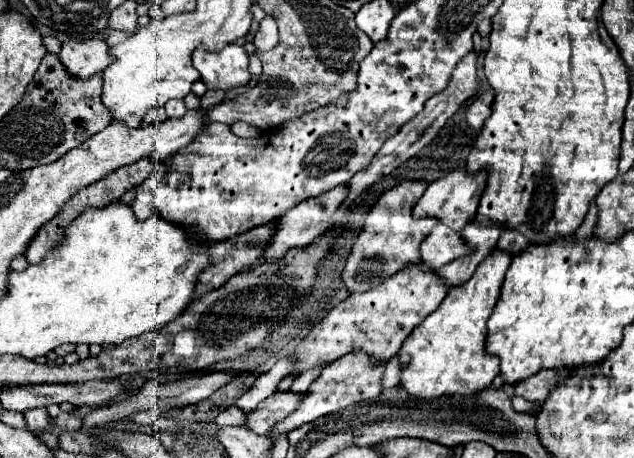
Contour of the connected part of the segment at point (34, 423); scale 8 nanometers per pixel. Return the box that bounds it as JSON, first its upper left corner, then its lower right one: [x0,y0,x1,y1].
[23,408,51,432]

